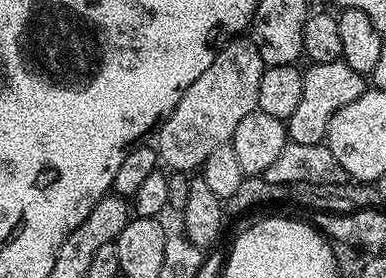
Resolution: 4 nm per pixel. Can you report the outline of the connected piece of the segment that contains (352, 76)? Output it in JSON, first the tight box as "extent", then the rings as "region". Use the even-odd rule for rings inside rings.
{"extent":[285,59,369,145],"region":[[[342,59],[311,63],[308,68],[303,71],[301,102],[285,120],[288,140],[297,145],[317,145],[324,142],[329,121],[333,121],[333,113],[337,113],[337,109],[345,109],[345,105],[350,105],[352,101],[357,101],[357,97],[361,97],[361,93],[369,89],[368,80],[364,75],[357,73],[357,69],[349,69],[349,65]]]}

